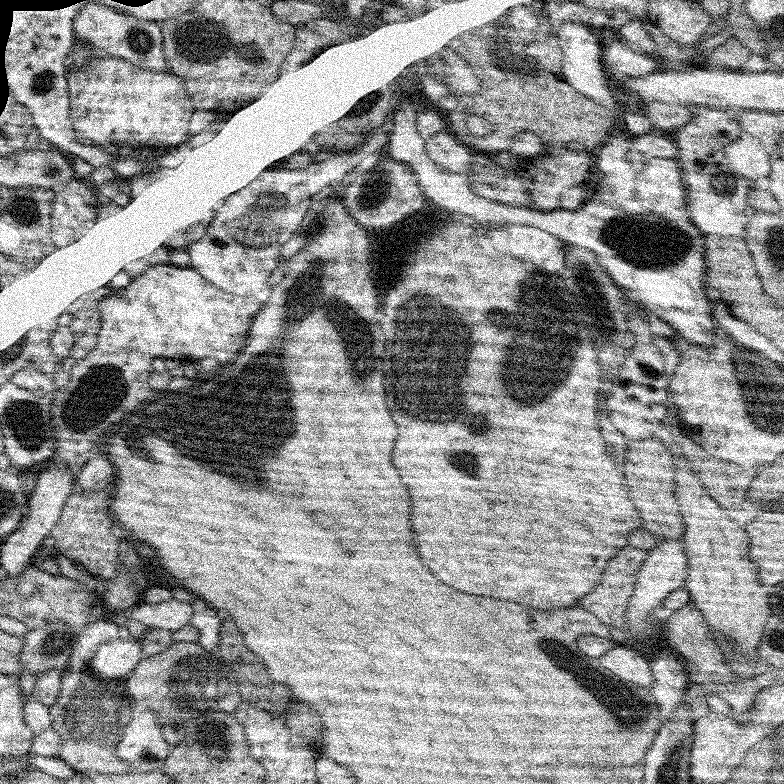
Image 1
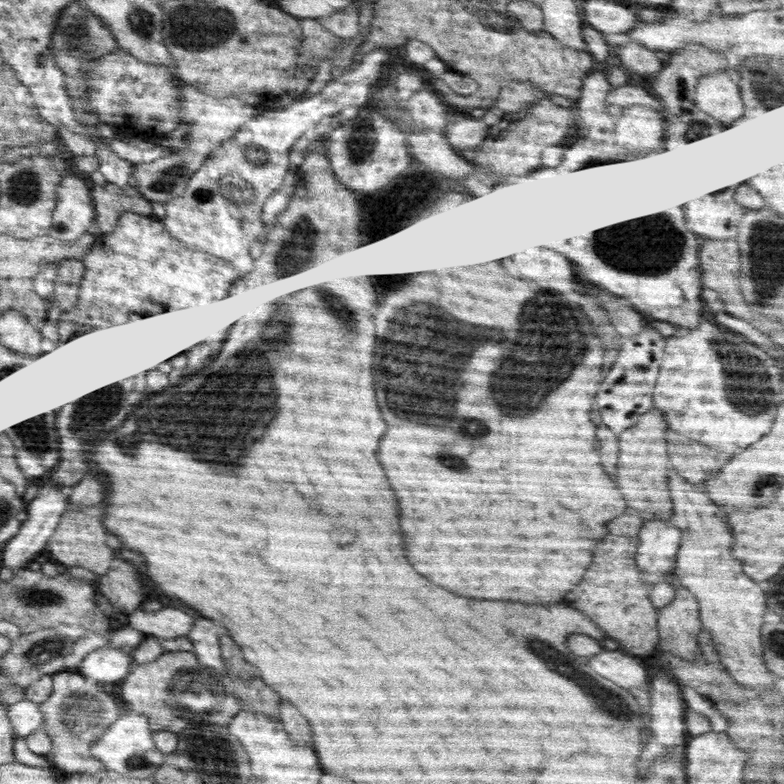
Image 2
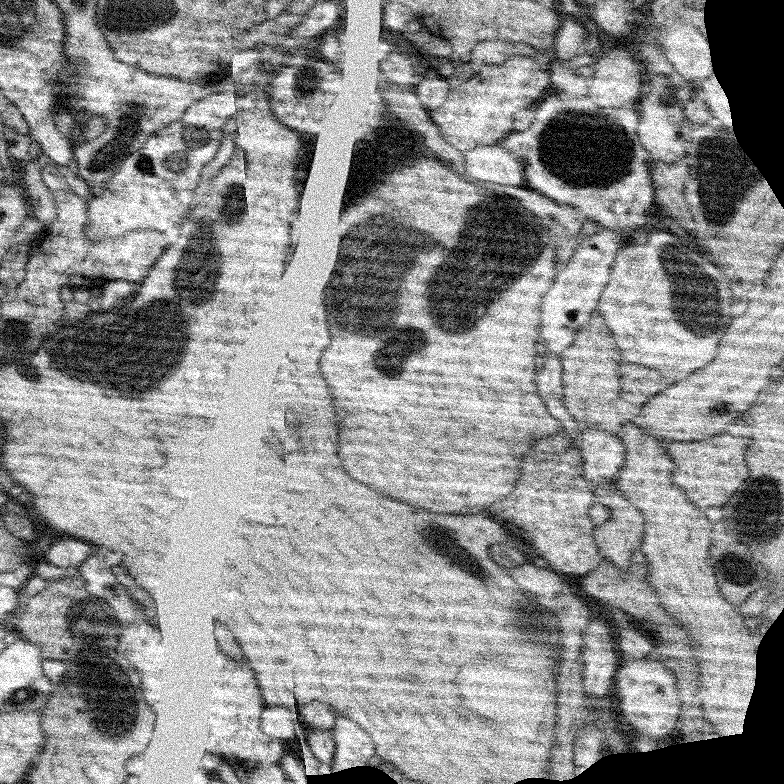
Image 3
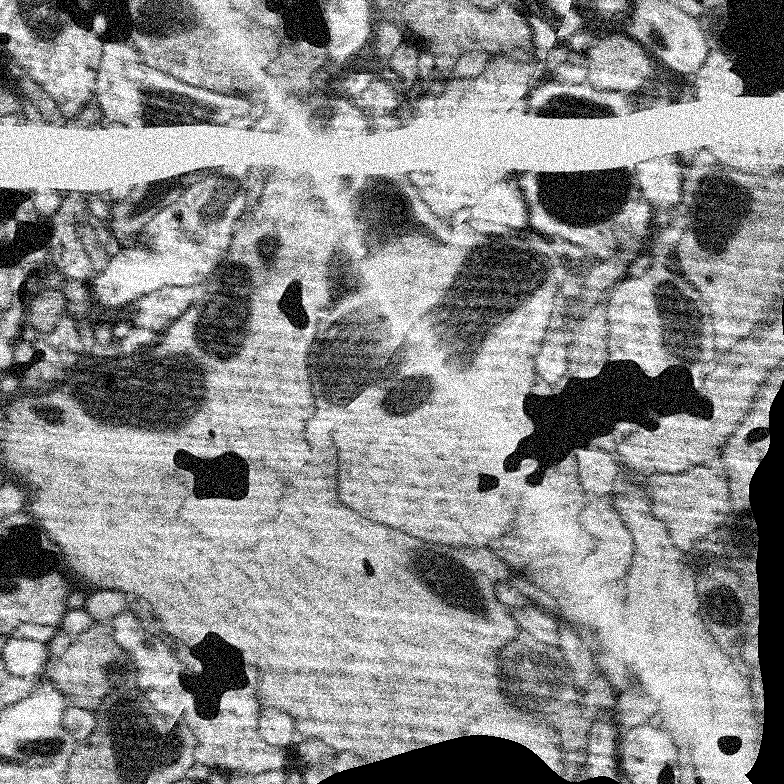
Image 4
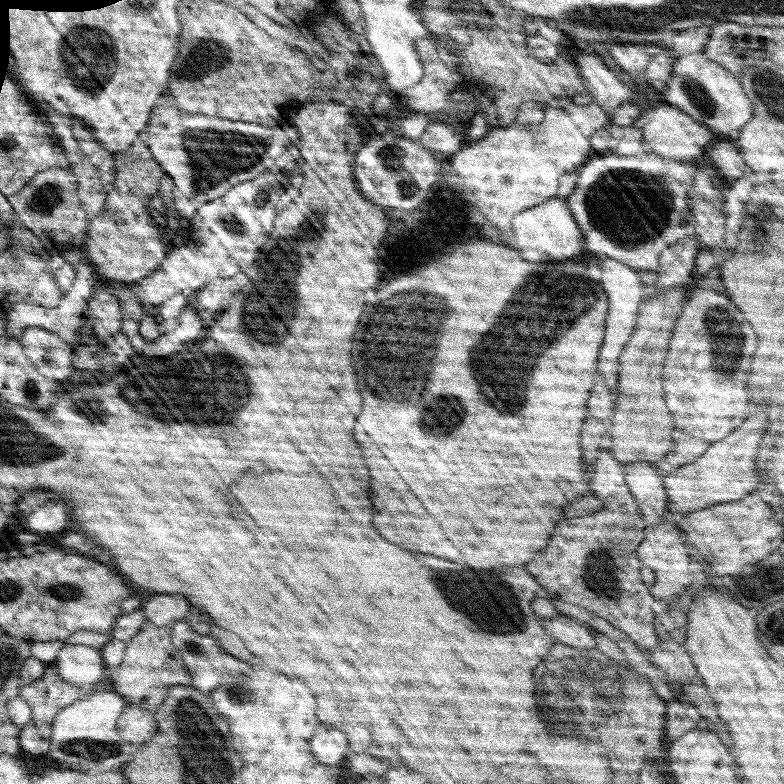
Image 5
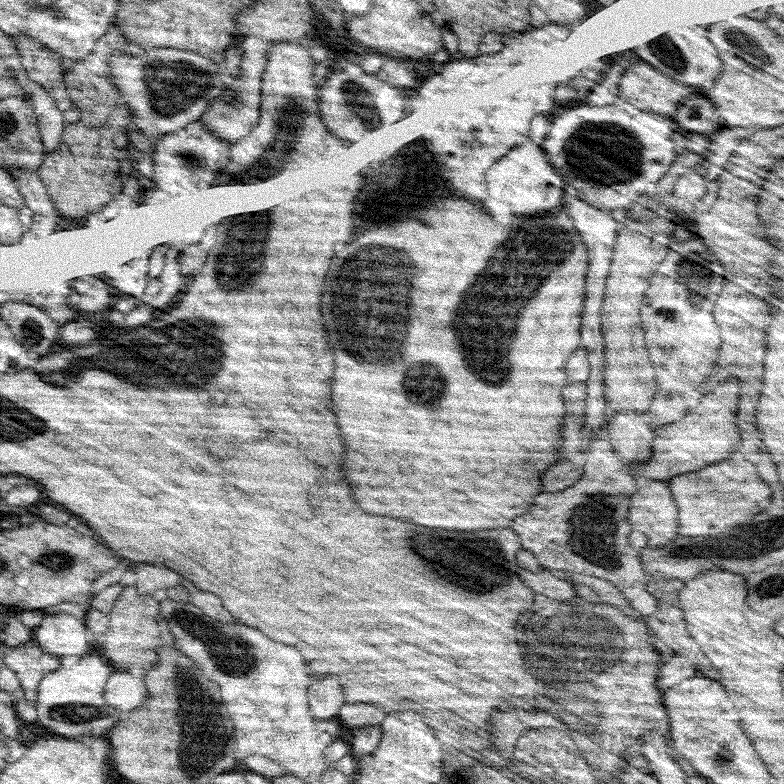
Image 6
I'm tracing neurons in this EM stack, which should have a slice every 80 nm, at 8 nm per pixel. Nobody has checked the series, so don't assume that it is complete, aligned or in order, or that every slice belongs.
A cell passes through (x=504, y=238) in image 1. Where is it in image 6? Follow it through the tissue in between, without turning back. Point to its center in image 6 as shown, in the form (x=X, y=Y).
(x=526, y=180)

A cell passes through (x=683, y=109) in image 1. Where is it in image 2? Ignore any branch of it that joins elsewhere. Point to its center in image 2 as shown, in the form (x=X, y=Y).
(x=634, y=56)

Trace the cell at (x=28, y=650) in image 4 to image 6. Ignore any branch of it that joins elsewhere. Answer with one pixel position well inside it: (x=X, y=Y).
(x=60, y=634)

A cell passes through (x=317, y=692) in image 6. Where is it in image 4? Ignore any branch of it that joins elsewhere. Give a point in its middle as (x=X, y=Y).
(x=274, y=727)

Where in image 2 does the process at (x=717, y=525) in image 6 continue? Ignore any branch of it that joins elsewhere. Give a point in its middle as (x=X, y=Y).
(x=765, y=542)

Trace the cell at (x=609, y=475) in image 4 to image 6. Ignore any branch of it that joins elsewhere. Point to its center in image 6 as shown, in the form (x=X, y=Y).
(x=632, y=441)

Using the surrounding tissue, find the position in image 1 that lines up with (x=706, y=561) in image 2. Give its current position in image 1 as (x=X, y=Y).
(x=715, y=569)

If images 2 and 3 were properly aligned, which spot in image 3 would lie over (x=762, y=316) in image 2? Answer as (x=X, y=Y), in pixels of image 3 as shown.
(x=715, y=235)

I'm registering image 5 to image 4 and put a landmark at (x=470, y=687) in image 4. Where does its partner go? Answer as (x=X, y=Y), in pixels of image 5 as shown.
(x=520, y=706)

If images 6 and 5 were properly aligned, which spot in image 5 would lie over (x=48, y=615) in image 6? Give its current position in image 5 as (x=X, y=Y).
(x=60, y=649)

